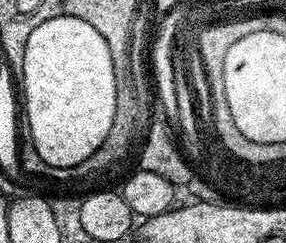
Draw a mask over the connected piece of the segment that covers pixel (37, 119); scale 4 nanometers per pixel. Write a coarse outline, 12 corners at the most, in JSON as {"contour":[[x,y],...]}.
{"contour":[[78,17],[24,46],[26,129],[46,165],[114,125],[114,48]]}

